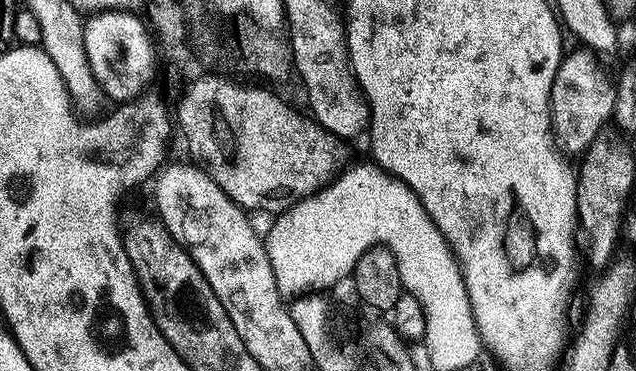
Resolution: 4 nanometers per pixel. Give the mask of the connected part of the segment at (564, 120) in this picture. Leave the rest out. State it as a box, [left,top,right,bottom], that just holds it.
[550,50,616,153]

